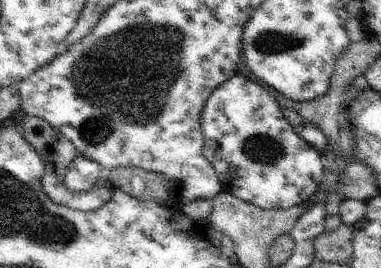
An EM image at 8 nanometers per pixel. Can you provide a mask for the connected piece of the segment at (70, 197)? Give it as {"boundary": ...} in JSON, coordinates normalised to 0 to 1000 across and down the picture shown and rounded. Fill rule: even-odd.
{"boundary":[[[76,433],[60,455],[63,474],[63,519],[73,526],[73,541],[110,586],[115,601],[115,653],[110,657],[110,705],[115,720],[142,750],[142,757],[160,761],[184,780],[210,784],[231,791],[252,780],[262,780],[268,765],[278,765],[294,735],[297,713],[270,683],[252,690],[241,713],[205,716],[184,713],[173,690],[168,690],[168,657],[178,619],[207,571],[199,563],[197,541],[189,526],[173,519],[160,496],[152,496],[131,459],[115,451],[113,437]]]}

